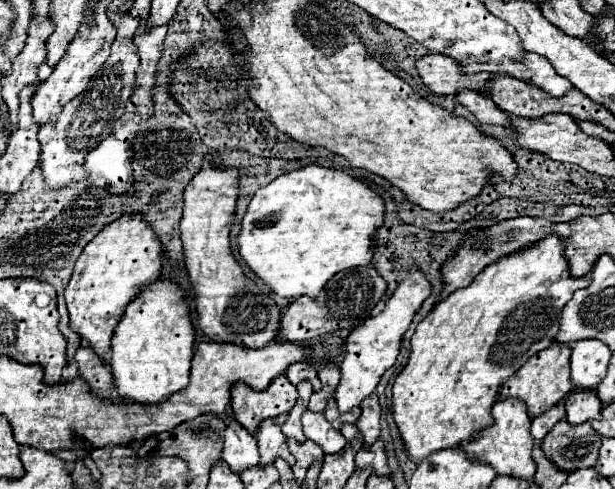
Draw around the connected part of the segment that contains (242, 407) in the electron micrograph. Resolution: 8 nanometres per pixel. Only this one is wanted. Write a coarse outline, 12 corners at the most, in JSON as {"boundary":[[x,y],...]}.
{"boundary":[[277,376],[267,390],[231,388],[235,418],[251,432],[289,412],[297,388]]}

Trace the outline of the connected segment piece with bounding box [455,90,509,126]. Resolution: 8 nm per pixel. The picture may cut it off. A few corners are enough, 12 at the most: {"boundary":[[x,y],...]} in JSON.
{"boundary":[[475,90],[455,94],[481,124],[509,126],[509,118],[491,98]]}

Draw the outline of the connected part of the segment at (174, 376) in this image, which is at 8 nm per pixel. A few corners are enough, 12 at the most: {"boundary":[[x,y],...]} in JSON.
{"boundary":[[157,278],[113,334],[115,394],[139,404],[189,384],[195,328]]}

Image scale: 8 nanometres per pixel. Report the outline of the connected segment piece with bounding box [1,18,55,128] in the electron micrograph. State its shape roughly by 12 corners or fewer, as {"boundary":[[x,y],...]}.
{"boundary":[[31,18],[21,54],[1,76],[1,96],[17,126],[19,92],[37,82],[55,22]]}

